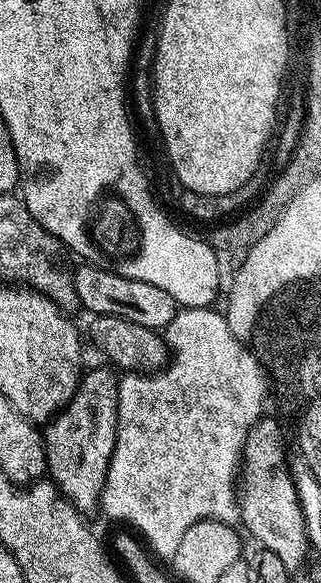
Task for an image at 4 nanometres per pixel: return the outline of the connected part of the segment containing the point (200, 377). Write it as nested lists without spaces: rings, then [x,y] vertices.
[[[184,307],[175,314],[173,321],[164,329],[164,338],[168,348],[169,359],[164,367],[151,370],[149,373],[130,371],[118,380],[118,432],[116,445],[110,458],[106,483],[102,486],[100,511],[110,519],[119,519],[122,523],[131,523],[133,530],[140,533],[155,556],[173,556],[174,550],[180,545],[180,537],[186,530],[202,519],[219,519],[221,523],[233,524],[239,518],[239,507],[236,498],[236,480],[240,475],[240,464],[249,431],[264,415],[262,406],[266,403],[266,381],[268,372],[261,360],[254,354],[243,340],[237,339],[228,329],[228,321],[221,310],[214,311],[209,307]]]

